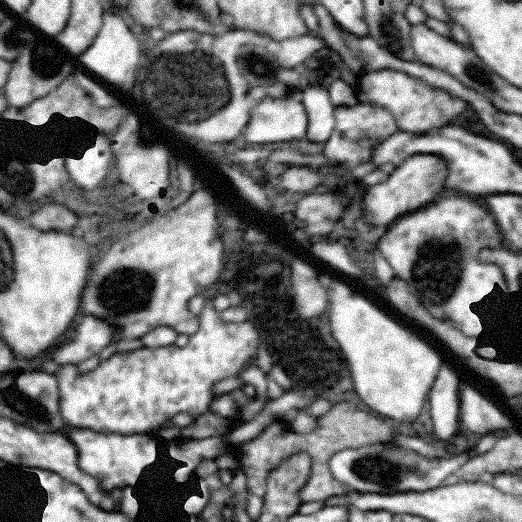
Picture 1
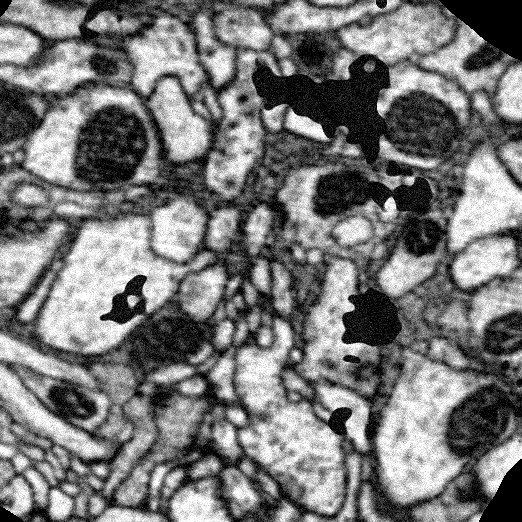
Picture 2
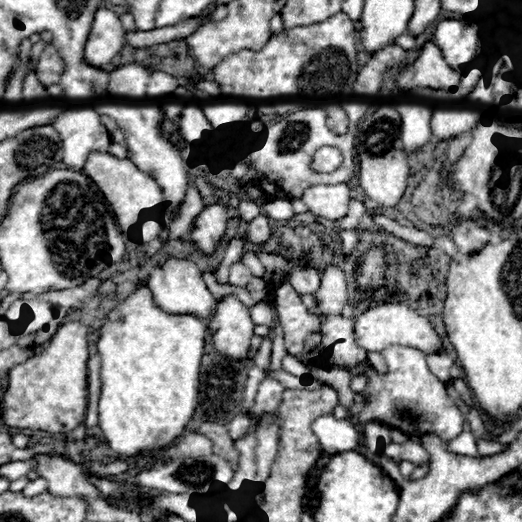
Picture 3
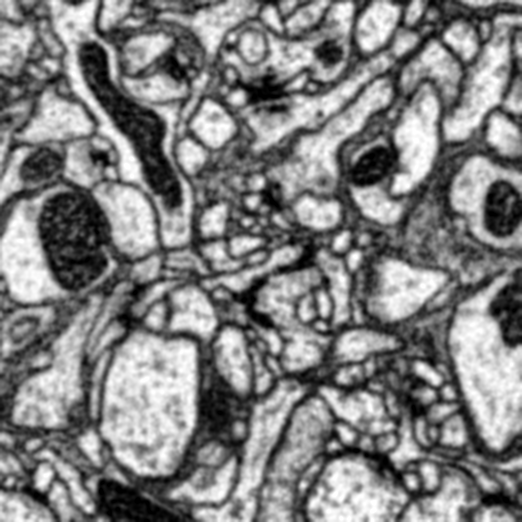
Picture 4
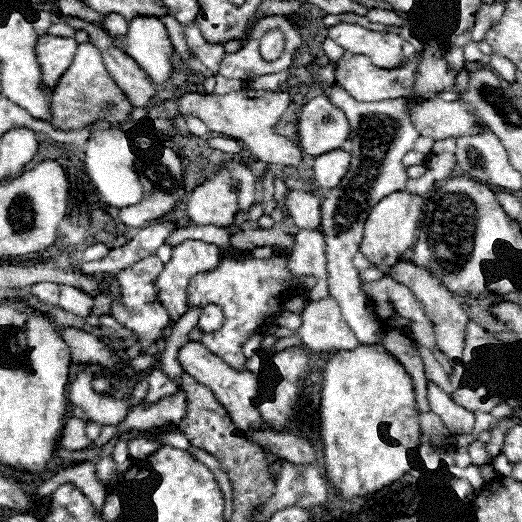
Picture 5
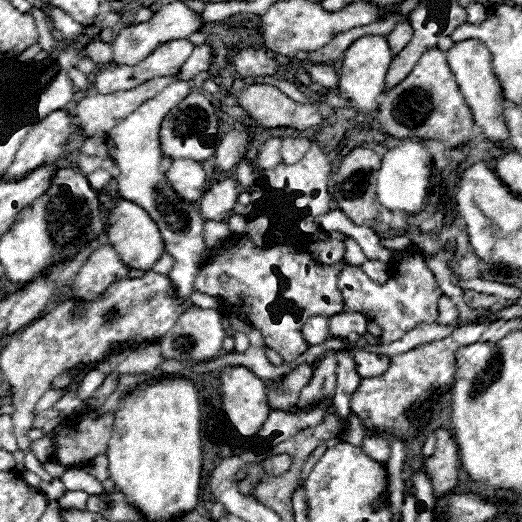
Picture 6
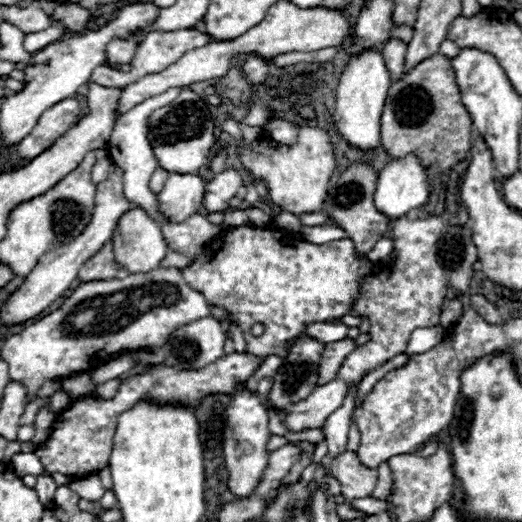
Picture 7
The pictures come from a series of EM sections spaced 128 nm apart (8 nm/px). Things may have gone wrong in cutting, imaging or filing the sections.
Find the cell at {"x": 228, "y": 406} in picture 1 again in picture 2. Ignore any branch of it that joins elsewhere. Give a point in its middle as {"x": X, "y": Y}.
{"x": 225, "y": 441}

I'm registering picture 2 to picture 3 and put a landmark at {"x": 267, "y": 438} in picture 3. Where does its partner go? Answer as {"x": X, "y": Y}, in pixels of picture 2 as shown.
{"x": 166, "y": 418}

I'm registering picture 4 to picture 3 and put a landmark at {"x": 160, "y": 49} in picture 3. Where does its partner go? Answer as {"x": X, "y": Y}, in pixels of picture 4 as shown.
{"x": 162, "y": 30}

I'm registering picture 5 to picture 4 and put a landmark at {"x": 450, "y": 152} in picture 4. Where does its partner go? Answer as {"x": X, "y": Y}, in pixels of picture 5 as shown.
{"x": 71, "y": 152}

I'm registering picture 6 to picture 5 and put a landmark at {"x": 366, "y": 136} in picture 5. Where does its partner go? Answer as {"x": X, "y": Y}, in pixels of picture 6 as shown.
{"x": 155, "y": 136}

